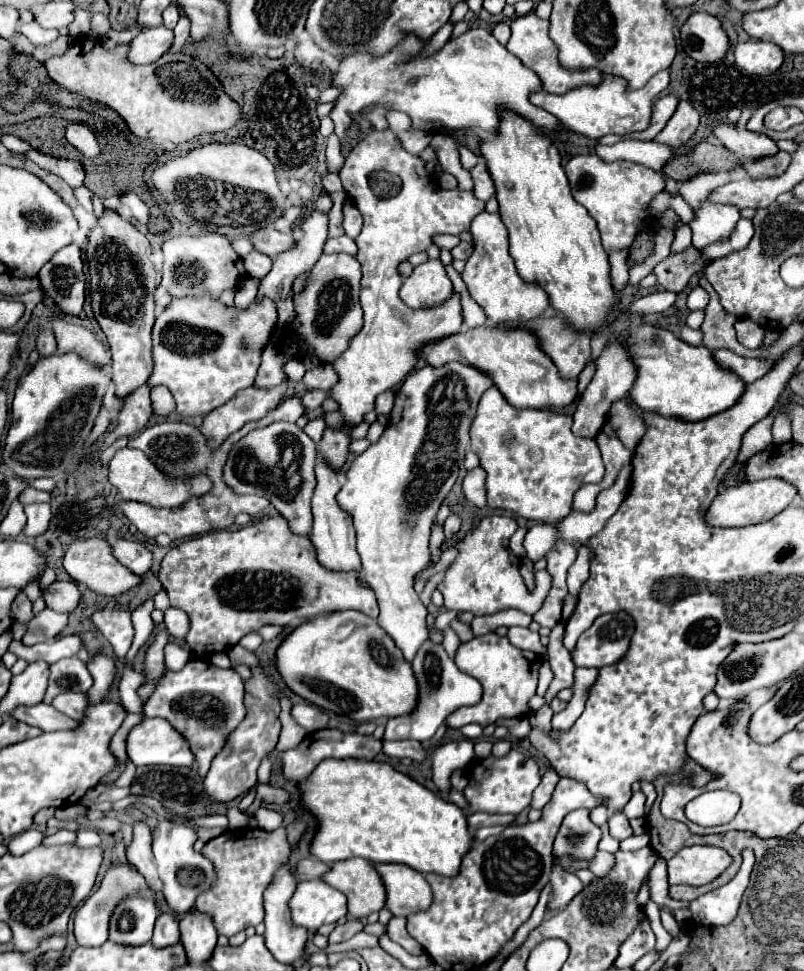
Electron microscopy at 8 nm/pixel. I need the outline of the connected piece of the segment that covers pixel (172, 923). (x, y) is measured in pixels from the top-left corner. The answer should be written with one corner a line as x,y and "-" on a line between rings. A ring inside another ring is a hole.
160,913
154,925
154,937
152,945
154,947
168,947
180,941
180,931
178,931
178,921
172,913

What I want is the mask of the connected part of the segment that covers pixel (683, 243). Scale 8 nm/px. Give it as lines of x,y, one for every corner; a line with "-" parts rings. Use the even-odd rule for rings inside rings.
682,225
682,227
676,231
676,239
674,239
674,243
672,243
672,253
678,253
678,251
686,249
686,247
690,245
690,241
692,241
692,231
690,231
688,225

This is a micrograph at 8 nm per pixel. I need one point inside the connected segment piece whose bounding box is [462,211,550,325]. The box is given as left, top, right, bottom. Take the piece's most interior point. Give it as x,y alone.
490,275

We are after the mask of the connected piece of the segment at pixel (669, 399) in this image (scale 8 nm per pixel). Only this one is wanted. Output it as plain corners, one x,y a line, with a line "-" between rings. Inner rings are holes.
640,325
630,331
626,347
638,367
638,377
630,395
644,411
656,411
664,417
678,417
684,421
702,421
730,409
746,389
746,383
734,371
716,363
708,347
682,343
670,331

